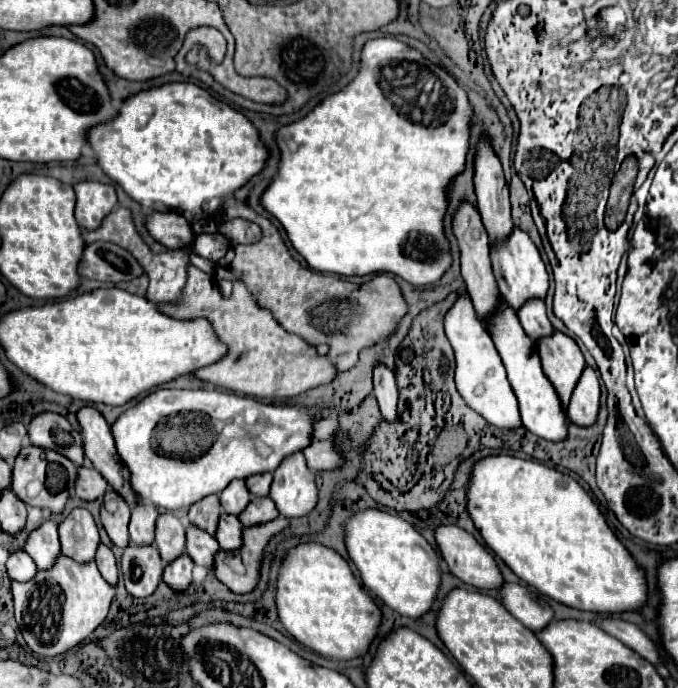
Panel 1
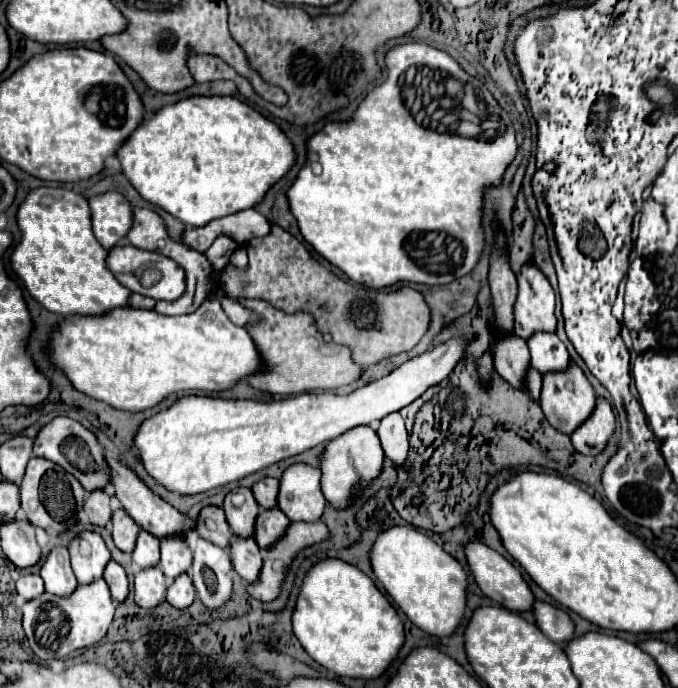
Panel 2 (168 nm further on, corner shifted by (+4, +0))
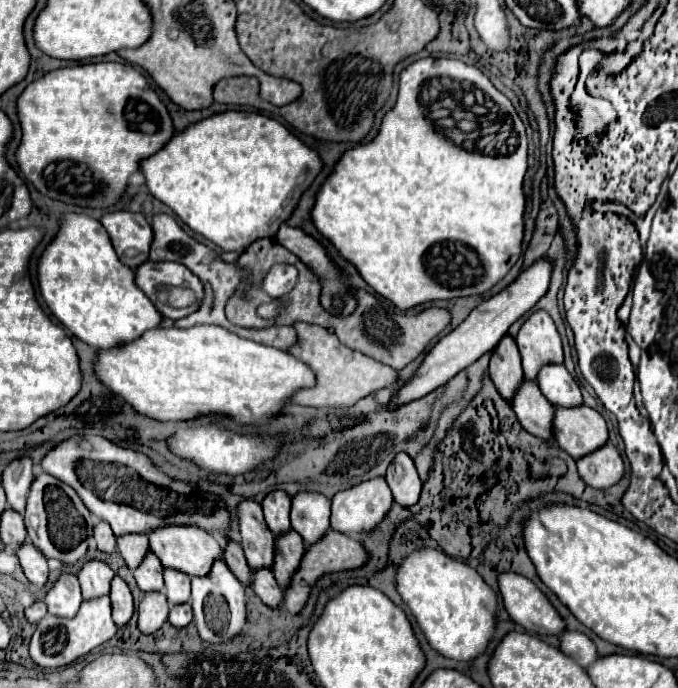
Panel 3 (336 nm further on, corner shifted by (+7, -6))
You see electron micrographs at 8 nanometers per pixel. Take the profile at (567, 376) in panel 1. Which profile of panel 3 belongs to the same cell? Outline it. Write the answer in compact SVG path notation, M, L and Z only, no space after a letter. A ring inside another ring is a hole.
M590 407L554 411L554 439L570 457L582 459L608 443L608 427L598 411Z

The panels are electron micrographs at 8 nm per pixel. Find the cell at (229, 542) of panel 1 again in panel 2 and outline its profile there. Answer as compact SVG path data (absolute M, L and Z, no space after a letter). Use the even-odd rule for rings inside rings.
M235 537L229 545L229 557L233 561L235 571L245 579L245 581L257 581L259 569L261 569L261 549L259 545L249 537Z

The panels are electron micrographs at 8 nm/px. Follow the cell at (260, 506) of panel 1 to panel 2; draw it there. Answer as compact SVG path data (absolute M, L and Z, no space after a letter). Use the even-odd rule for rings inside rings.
M261 509L255 521L255 531L253 537L259 543L261 549L269 547L273 541L277 541L277 537L283 535L283 531L287 529L291 521L283 515L281 509Z

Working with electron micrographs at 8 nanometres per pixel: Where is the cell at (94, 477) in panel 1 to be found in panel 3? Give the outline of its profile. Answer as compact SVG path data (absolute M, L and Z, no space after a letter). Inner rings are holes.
M106 523L96 525L94 527L94 539L96 539L98 549L102 553L114 553L116 551L116 537L114 537L110 525L106 525Z

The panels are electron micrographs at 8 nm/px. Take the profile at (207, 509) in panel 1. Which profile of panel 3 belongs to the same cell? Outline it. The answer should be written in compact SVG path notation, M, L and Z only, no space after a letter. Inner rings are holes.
M230 541L230 543L226 545L224 561L226 561L226 565L230 567L230 571L238 577L238 581L242 581L244 585L250 587L250 571L252 571L252 569L248 567L246 557L244 557L244 551L242 551L242 547L240 547L238 543Z

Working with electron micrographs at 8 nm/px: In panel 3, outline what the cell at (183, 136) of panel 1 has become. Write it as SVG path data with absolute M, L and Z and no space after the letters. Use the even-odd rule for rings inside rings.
M226 111L198 121L182 135L176 135L162 151L142 161L142 173L150 193L174 209L192 231L214 241L224 251L244 251L256 239L276 237L280 219L284 223L284 217L288 219L294 209L294 189L298 201L304 187L310 187L308 177L304 175L312 173L314 181L322 167L324 161L320 155L292 135L282 123L250 111Z

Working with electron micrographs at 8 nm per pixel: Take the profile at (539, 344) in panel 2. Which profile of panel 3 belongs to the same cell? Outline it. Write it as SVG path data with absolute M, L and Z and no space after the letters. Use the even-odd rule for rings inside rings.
M564 365L542 367L542 371L538 375L538 387L554 407L570 409L570 407L584 405L580 387L572 379L572 375L566 371Z

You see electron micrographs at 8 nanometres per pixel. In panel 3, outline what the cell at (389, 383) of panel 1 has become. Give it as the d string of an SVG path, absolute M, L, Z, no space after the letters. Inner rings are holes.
M398 453L394 463L388 467L386 473L386 483L394 493L394 501L406 509L418 503L420 491L422 491L422 481L416 473L414 461L406 453Z

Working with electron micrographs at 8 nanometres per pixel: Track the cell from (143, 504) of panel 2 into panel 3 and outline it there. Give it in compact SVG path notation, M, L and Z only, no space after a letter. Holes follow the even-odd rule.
M176 525L160 527L150 531L148 539L150 539L150 551L160 559L164 569L176 569L190 577L208 575L214 559L224 557L224 547L208 531L202 531L198 527L176 527Z

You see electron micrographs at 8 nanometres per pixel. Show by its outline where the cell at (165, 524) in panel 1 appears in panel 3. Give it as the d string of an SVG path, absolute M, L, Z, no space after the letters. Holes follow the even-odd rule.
M164 569L164 583L166 583L166 597L170 605L182 605L190 601L190 577L174 571L174 569Z

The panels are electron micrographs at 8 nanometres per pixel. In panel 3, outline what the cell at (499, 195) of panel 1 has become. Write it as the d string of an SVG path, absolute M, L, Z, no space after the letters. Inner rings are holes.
M504 335L498 347L494 349L488 373L498 393L504 397L504 401L510 403L510 399L514 399L514 391L518 391L524 379L522 365L520 365L520 353L510 335Z

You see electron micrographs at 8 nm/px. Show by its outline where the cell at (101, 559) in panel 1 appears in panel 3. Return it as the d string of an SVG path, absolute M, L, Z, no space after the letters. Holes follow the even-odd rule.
M114 577L112 581L110 599L112 599L112 619L118 627L124 627L134 613L134 605L132 605L132 593L120 577Z

